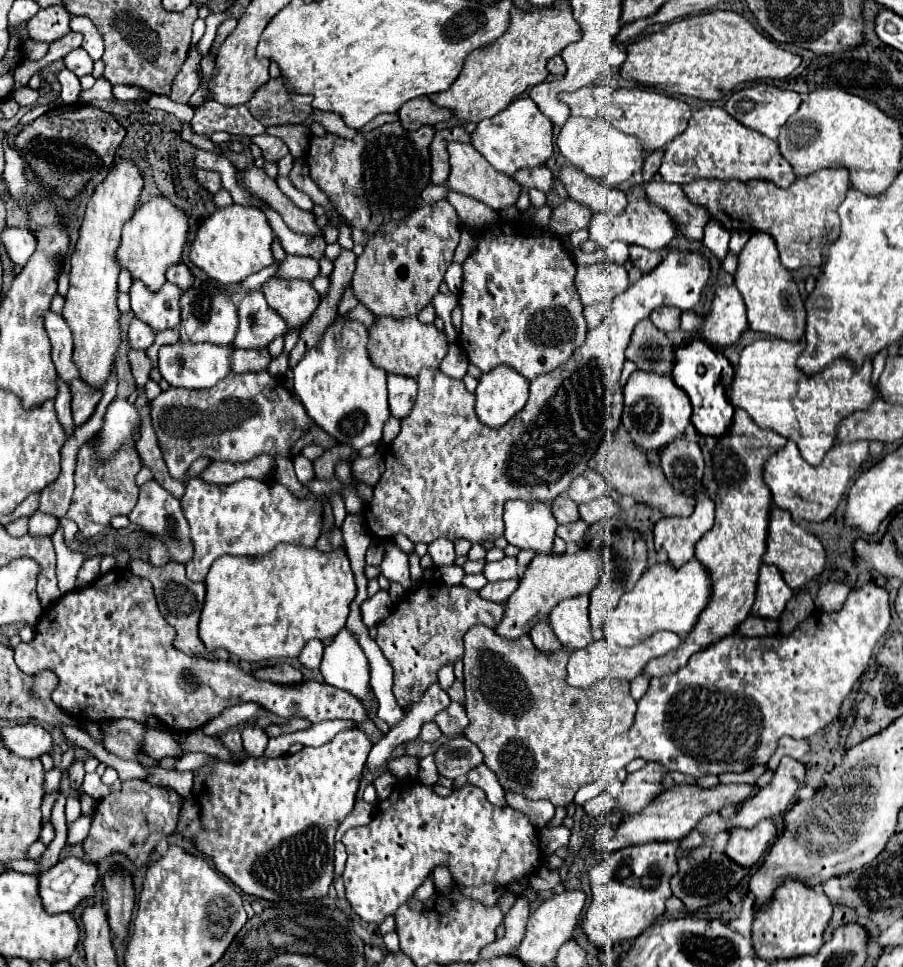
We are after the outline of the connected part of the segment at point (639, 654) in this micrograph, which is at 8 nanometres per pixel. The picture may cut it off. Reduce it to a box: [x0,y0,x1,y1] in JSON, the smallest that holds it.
[566,632,682,688]

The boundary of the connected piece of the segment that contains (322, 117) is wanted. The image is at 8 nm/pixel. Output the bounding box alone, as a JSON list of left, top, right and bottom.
[304,110,356,138]

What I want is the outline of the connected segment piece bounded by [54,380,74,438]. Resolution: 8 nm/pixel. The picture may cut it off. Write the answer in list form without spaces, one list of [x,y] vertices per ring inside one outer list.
[[[58,380],[58,396],[54,402],[56,402],[58,420],[64,426],[64,434],[66,434],[66,438],[70,438],[74,432],[74,420],[72,420],[72,412],[70,412],[70,388],[64,386],[60,380]]]

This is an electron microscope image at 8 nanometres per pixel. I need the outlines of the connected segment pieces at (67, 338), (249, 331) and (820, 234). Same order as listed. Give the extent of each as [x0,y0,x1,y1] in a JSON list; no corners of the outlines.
[[46,310,80,386],[234,290,286,348],[682,170,850,272]]

